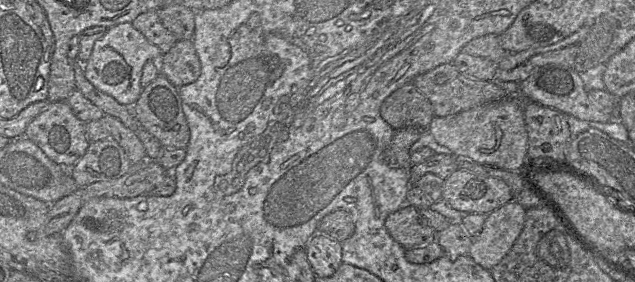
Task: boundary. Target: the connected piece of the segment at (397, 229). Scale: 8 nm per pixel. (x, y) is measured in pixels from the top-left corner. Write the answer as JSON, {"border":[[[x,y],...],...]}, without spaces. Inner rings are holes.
{"border":[[[408,203],[387,216],[385,227],[405,250],[436,242],[437,231],[428,225],[416,207]]]}

